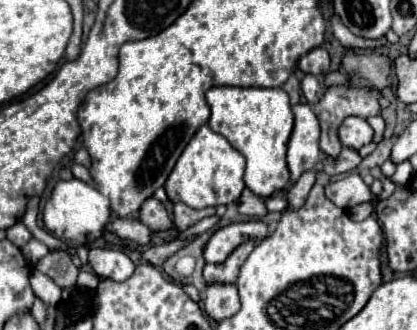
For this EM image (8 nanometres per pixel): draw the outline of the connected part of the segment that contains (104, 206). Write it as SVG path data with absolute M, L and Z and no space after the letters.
M60 180L56 182L50 198L46 200L44 206L44 226L46 230L50 230L52 234L56 234L58 238L70 242L74 240L74 244L92 244L96 238L100 238L104 234L104 224L110 218L110 202L104 194L100 194L96 190L96 186L86 184L82 180Z

